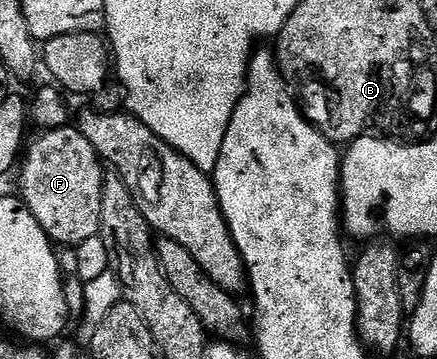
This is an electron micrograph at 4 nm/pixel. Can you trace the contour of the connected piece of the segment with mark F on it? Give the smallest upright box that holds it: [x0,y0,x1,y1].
[19,126,106,246]

